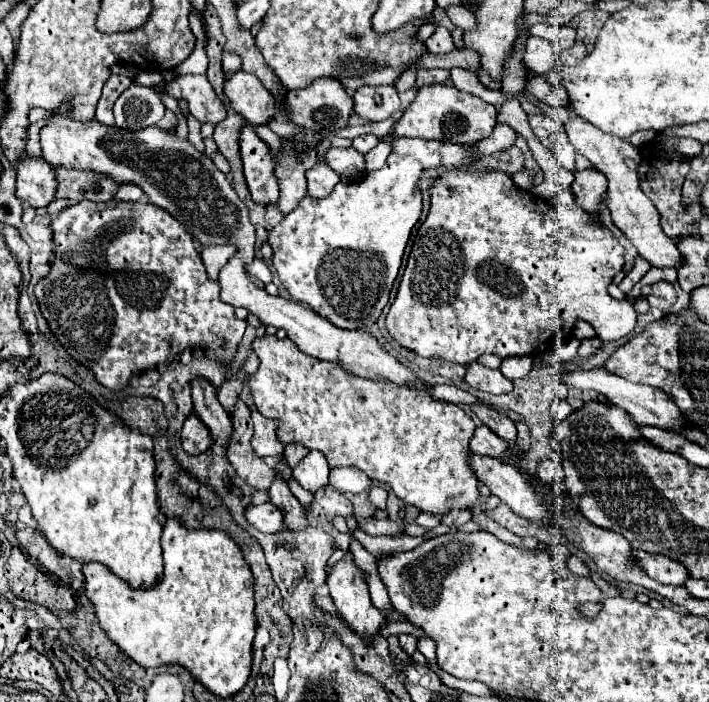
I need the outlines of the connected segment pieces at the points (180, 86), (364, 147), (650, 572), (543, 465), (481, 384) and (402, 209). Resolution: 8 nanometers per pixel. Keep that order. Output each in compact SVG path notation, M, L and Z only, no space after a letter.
M178 75L173 81L164 85L163 89L176 100L180 98L186 100L190 106L190 114L200 122L218 124L226 118L226 108L212 90L206 76Z
M364 134L364 136L354 138L354 140L352 140L352 146L354 146L358 152L366 154L366 152L370 152L378 142L380 142L380 140L378 140L374 134Z
M634 550L634 558L638 560L638 568L644 570L646 576L658 580L660 584L680 586L688 578L688 572L682 564L676 564L668 556L662 554L646 554L642 550Z
M548 458L548 460L542 460L542 462L538 464L536 476L538 476L540 480L548 482L548 484L562 484L562 482L564 482L564 472L562 472L560 464L556 464L556 462L550 460L550 458Z
M472 362L468 366L464 380L472 388L482 390L482 392L490 392L490 394L504 394L504 392L512 390L512 382L508 378L504 378L500 370L490 370L490 368L484 368L476 362Z
M394 138L394 150L388 156L384 168L368 172L360 182L338 184L328 198L314 200L306 196L298 208L284 216L284 220L270 232L268 242L274 250L272 264L280 276L280 282L290 292L292 300L306 304L318 312L324 320L338 328L364 330L372 326L388 304L390 288L398 276L398 268L410 238L412 228L416 226L422 212L422 196L418 190L418 178L424 168L438 166L462 166L470 164L474 156L466 146L420 140L420 138Z

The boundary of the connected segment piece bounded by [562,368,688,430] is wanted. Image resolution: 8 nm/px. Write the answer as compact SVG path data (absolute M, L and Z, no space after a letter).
M592 368L592 370L570 370L566 374L562 374L562 384L566 384L568 388L582 388L582 390L596 390L600 394L604 394L610 402L614 402L616 406L624 408L638 424L650 424L650 426L658 426L664 430L678 430L684 428L688 422L682 416L682 412L674 406L674 402L660 390L654 386L646 386L646 384L634 384L628 382L616 374L610 374L604 368Z

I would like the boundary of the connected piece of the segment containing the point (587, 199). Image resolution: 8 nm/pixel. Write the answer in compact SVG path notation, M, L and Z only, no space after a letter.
M586 168L584 172L576 172L570 190L586 212L600 212L600 196L606 192L606 178L596 168Z

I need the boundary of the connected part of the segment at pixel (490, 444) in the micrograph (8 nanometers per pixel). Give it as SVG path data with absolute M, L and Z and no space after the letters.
M478 426L474 430L474 436L470 440L470 450L482 456L492 456L492 458L500 458L506 450L506 442L500 440L490 428L486 426Z

